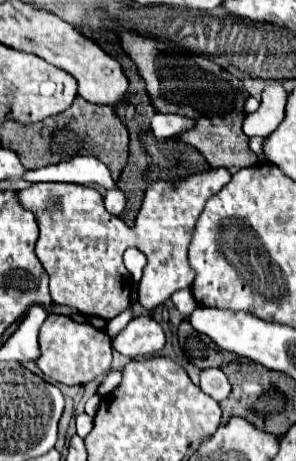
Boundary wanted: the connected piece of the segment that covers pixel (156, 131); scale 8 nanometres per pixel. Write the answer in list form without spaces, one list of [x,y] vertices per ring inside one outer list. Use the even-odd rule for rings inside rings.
[[[155,113],[151,119],[151,133],[158,138],[171,138],[177,133],[191,129],[195,125],[193,119],[181,117],[181,115],[167,115],[167,113]]]

